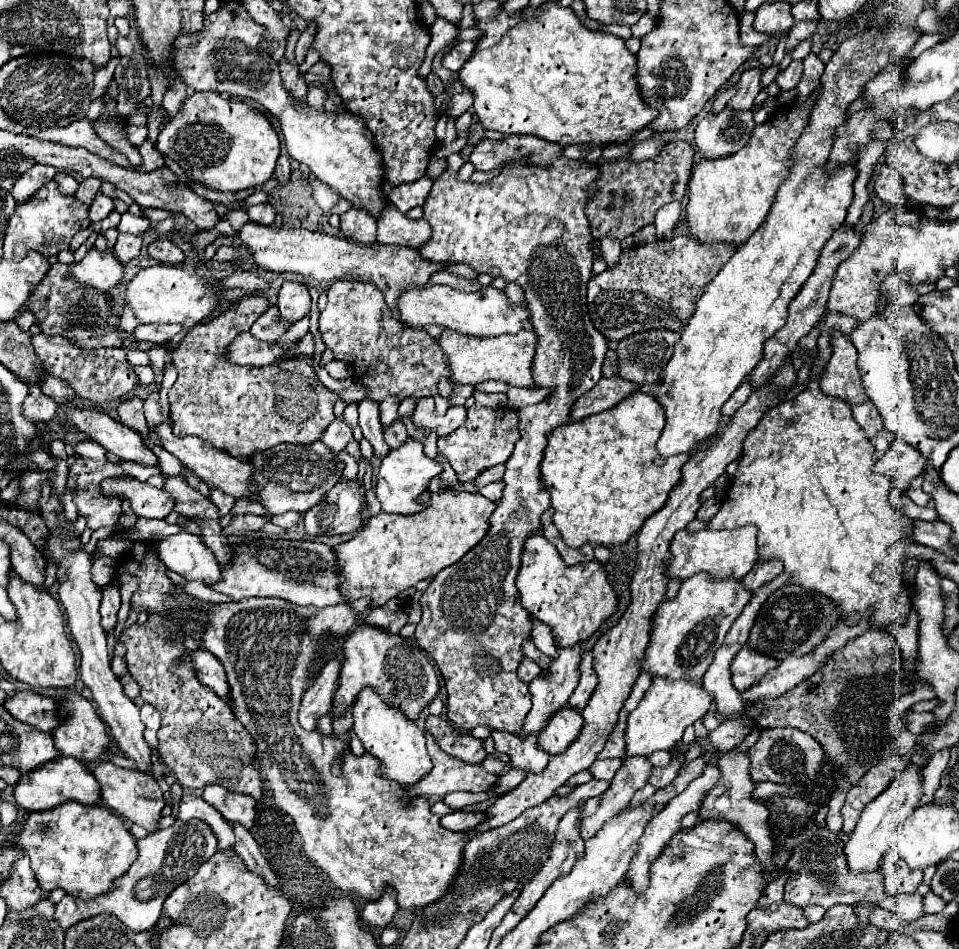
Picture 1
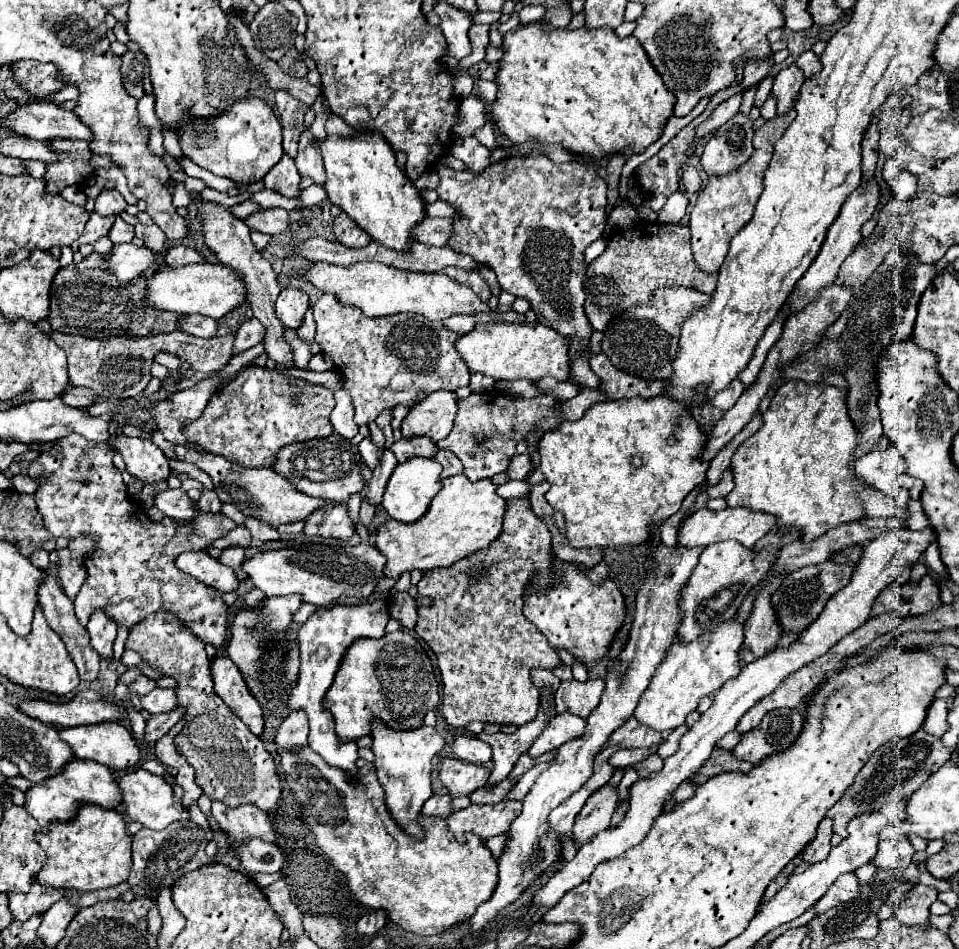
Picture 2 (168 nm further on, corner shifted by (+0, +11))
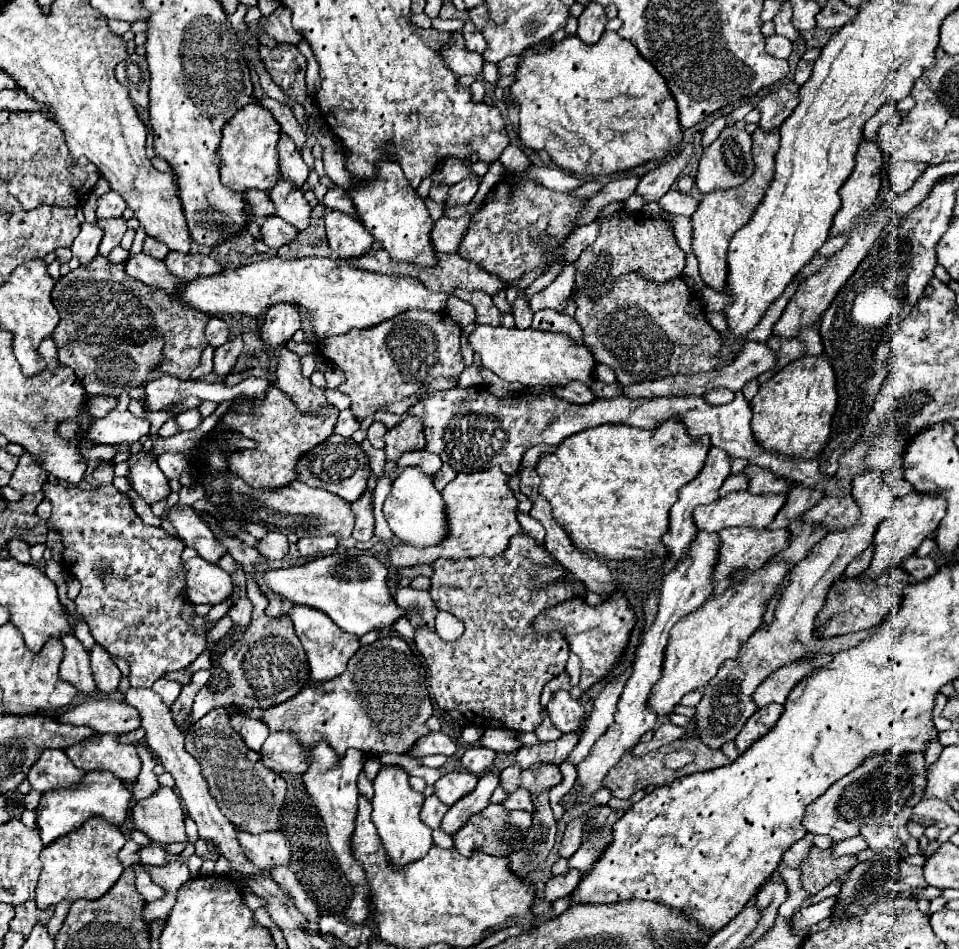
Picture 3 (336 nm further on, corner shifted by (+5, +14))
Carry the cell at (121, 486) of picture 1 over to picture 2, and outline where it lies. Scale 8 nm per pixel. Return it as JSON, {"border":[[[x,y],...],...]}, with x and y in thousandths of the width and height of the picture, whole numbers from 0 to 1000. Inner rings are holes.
{"border":[[[174,515],[174,517],[166,517],[160,526],[162,534],[182,547],[182,549],[199,549],[203,545],[201,541],[201,528],[195,524],[195,519],[191,515]]]}

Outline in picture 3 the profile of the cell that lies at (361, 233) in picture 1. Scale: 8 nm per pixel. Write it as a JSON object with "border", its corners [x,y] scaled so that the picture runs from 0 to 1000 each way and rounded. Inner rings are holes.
{"border":[[[344,223],[338,228],[338,234],[342,259],[352,268],[352,272],[369,274],[384,268],[390,251],[373,232],[357,223]]]}

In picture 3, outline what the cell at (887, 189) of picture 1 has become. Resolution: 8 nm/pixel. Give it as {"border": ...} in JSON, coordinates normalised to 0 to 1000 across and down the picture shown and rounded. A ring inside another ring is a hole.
{"border":[[[930,171],[930,175],[928,175],[930,200],[934,204],[949,200],[953,196],[955,188],[959,188],[966,177],[968,177],[968,173],[964,173],[964,171]]]}

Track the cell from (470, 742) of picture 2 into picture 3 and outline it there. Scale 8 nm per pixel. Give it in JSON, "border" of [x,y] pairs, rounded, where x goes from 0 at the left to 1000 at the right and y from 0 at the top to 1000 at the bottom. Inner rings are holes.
{"border":[[[488,788],[486,795],[482,797],[482,807],[486,811],[490,811],[492,816],[505,816],[517,809],[515,805],[517,801],[517,792],[513,792],[511,788]]]}

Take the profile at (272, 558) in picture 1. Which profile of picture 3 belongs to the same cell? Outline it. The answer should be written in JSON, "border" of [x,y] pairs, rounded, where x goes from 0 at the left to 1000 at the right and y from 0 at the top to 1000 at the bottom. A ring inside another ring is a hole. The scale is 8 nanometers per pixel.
{"border":[[[348,582],[327,588],[315,596],[275,603],[277,615],[288,626],[300,630],[304,636],[323,639],[342,647],[359,666],[371,670],[380,670],[388,664],[409,664],[415,651],[428,649],[428,645],[432,645],[413,636],[411,628],[407,626],[403,607],[405,599],[394,588],[382,584],[369,586],[367,582]]]}

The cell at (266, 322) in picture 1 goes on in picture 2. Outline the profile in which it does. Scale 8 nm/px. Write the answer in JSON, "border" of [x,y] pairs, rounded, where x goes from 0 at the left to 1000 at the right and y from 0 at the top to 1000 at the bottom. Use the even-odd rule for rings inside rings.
{"border":[[[262,334],[262,336],[258,336],[249,345],[249,349],[247,349],[247,361],[243,364],[243,370],[251,372],[251,370],[255,370],[255,368],[260,368],[260,366],[264,366],[268,361],[272,361],[274,357],[276,357],[276,345],[272,342],[270,336]]]}

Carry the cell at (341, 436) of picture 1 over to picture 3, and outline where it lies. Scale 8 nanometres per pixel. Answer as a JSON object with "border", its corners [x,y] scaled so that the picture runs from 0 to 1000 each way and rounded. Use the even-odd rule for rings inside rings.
{"border":[[[357,432],[352,436],[352,445],[350,445],[350,451],[348,451],[350,457],[355,457],[359,462],[365,462],[373,451],[375,451],[375,443],[365,432]]]}

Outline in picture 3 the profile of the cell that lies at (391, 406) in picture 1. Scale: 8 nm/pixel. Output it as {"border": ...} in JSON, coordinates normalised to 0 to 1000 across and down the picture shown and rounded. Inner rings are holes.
{"border":[[[390,445],[384,451],[384,464],[390,472],[400,472],[400,457],[403,457],[403,449],[398,445]]]}

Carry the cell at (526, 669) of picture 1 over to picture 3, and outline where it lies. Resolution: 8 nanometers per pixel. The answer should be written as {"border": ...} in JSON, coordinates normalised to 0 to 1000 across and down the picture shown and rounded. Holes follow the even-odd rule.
{"border":[[[567,752],[567,759],[563,763],[563,769],[559,769],[559,776],[563,778],[563,782],[574,782],[574,780],[582,780],[586,771],[580,769],[578,763],[571,759],[571,752]]]}

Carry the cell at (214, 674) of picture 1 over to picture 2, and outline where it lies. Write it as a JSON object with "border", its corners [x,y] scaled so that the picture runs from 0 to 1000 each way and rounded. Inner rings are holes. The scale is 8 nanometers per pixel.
{"border":[[[222,692],[220,694],[220,713],[224,720],[224,730],[243,747],[243,751],[258,762],[258,766],[266,772],[274,772],[274,751],[272,743],[260,730],[249,705],[239,692]]]}

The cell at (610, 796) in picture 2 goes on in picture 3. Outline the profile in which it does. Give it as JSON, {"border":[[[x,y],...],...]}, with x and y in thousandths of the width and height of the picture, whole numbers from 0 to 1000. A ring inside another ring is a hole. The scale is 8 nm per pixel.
{"border":[[[605,860],[594,864],[590,875],[588,875],[588,881],[586,881],[586,887],[584,887],[584,902],[586,904],[594,904],[601,894],[605,894],[605,885],[607,885],[607,879],[609,879],[609,872],[607,872],[607,864]]]}

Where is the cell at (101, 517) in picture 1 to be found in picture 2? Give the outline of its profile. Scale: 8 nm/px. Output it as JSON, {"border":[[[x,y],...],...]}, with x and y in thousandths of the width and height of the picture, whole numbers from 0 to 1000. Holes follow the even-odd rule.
{"border":[[[76,456],[59,465],[59,469],[43,477],[30,492],[30,503],[36,505],[41,511],[36,517],[36,528],[41,534],[41,541],[47,549],[47,555],[57,566],[80,566],[84,562],[97,562],[101,564],[101,576],[95,587],[89,591],[91,610],[78,631],[78,648],[84,659],[93,654],[93,648],[101,640],[109,640],[122,656],[128,656],[130,661],[139,661],[143,654],[151,652],[151,648],[160,644],[178,644],[182,646],[199,665],[205,669],[212,678],[222,678],[224,682],[233,680],[237,673],[237,638],[230,631],[230,627],[210,616],[205,610],[199,610],[191,602],[182,597],[182,587],[191,581],[208,581],[214,579],[220,570],[226,570],[235,566],[239,560],[247,555],[243,547],[239,547],[235,541],[210,541],[199,551],[187,551],[176,545],[170,549],[157,549],[151,545],[151,538],[141,536],[141,530],[132,524],[132,511],[126,505],[126,496],[118,490],[118,473],[112,467],[95,467],[93,463]]]}

